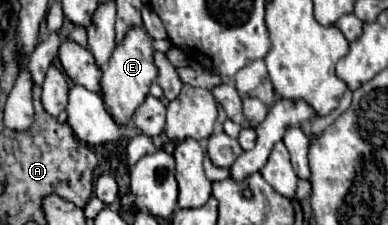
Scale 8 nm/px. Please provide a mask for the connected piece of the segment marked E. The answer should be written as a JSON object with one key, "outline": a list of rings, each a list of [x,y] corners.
{"outline":[[[133,26],[125,34],[123,42],[115,46],[109,62],[103,66],[103,78],[101,78],[101,86],[103,86],[103,94],[105,94],[103,100],[105,100],[109,114],[113,116],[113,120],[117,124],[127,124],[133,118],[137,106],[149,94],[149,86],[157,80],[153,52],[155,50],[153,50],[151,36],[141,26]]]}

